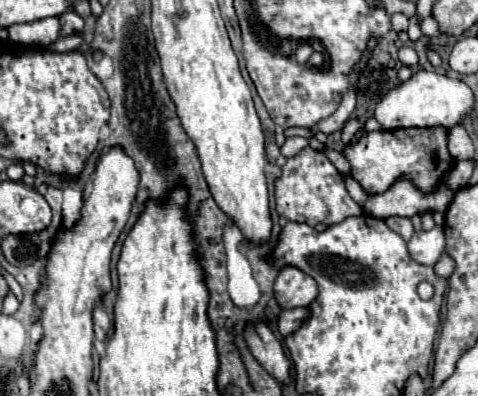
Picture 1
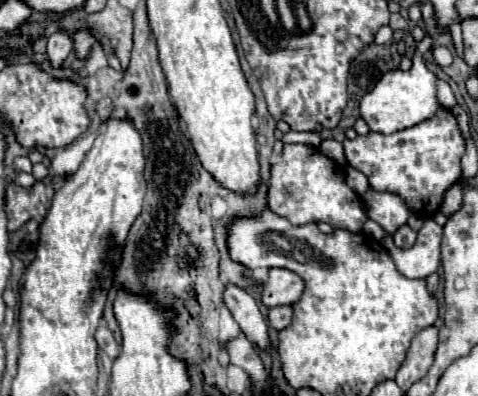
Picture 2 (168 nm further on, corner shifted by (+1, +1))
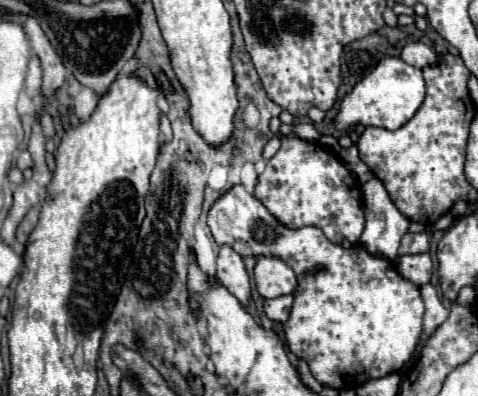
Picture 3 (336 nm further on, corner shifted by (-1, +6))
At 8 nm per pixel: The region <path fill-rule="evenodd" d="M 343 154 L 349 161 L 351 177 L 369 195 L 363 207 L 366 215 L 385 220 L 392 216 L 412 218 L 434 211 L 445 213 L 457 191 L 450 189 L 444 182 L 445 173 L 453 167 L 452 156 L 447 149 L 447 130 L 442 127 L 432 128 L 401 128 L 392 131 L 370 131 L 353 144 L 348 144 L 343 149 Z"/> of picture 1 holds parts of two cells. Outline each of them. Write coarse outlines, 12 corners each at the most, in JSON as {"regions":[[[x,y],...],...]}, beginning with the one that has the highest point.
{"regions":[[[442,127],[370,131],[343,154],[369,196],[454,164]],[[402,177],[369,196],[366,215],[382,220],[445,213],[456,193],[444,181],[424,192]]]}

